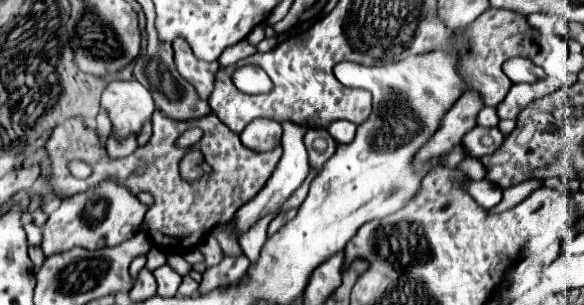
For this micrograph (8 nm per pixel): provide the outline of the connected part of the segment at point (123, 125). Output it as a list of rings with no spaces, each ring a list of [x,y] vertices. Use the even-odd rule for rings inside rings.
[[[112,81],[102,93],[102,109],[112,121],[112,133],[116,141],[124,141],[130,135],[138,135],[144,121],[154,113],[154,101],[150,93],[134,81]]]

